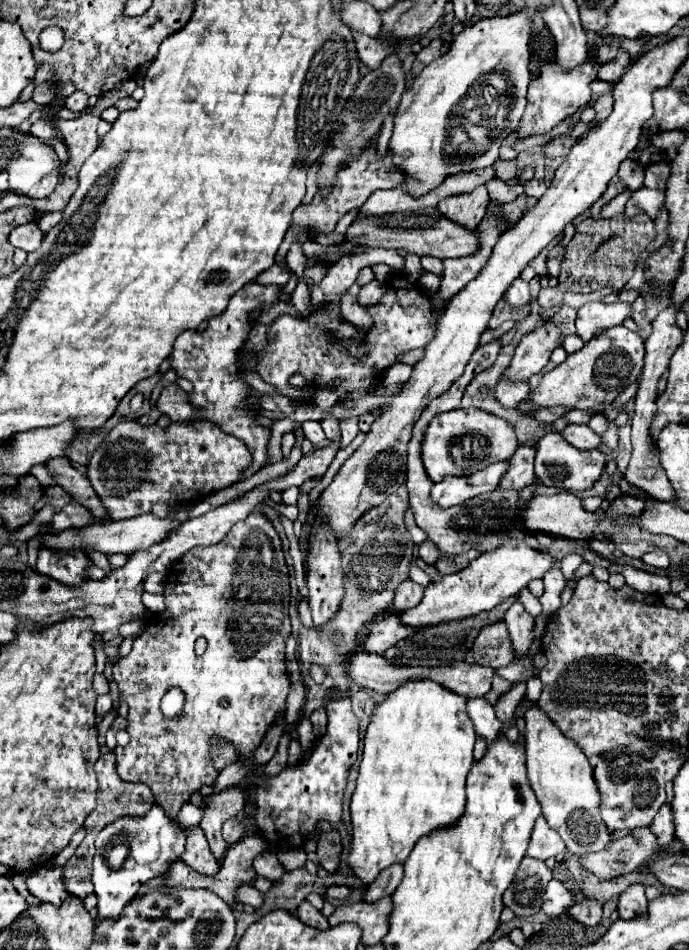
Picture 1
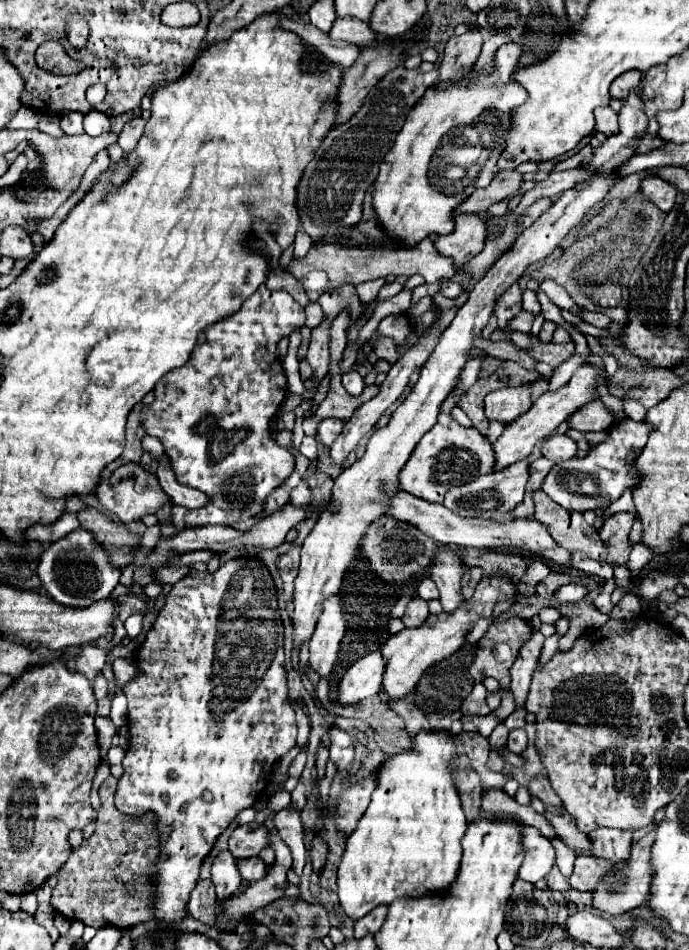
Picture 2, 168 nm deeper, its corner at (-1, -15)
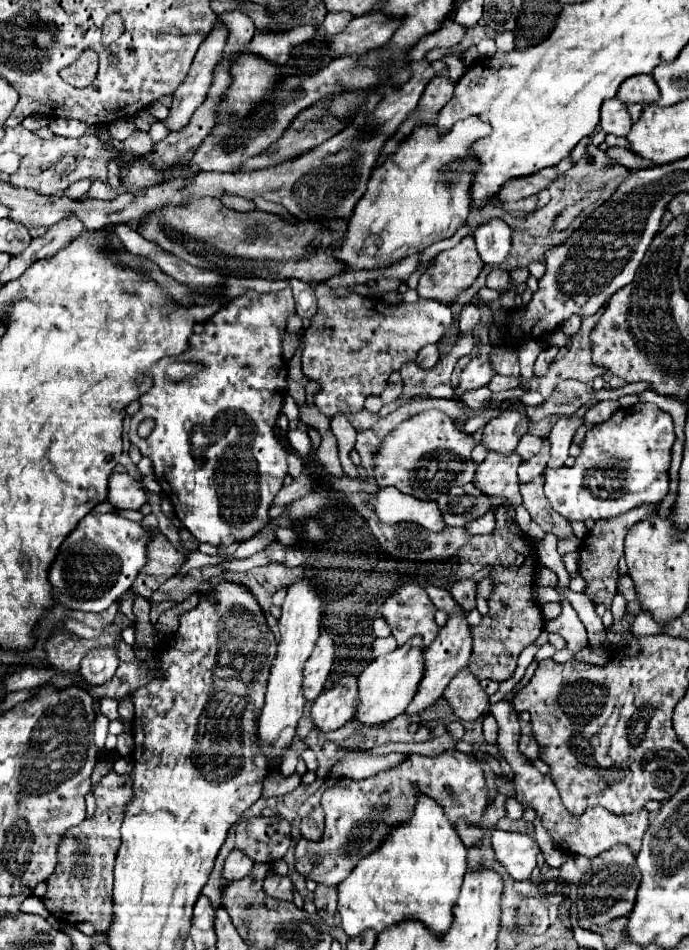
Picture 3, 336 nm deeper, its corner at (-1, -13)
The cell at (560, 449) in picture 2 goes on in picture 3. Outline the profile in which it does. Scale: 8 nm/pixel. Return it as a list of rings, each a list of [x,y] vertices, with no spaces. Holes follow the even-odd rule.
[[[525,433],[517,445],[517,453],[521,453],[523,459],[529,459],[533,455],[537,455],[545,445],[545,439],[543,437],[537,437],[537,435],[529,435]]]

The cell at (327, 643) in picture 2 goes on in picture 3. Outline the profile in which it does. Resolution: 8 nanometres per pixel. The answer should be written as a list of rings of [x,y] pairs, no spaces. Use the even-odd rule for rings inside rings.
[[[321,631],[321,637],[317,639],[317,645],[311,653],[311,657],[305,663],[305,677],[303,677],[303,695],[307,701],[313,701],[323,691],[323,685],[327,681],[327,675],[333,667],[333,635],[329,631]]]

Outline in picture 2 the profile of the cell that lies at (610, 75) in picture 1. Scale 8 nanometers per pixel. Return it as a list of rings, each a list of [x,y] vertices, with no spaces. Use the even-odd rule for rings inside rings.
[[[629,71],[625,75],[619,75],[611,83],[611,97],[613,99],[627,99],[631,91],[639,91],[641,87],[641,71]]]

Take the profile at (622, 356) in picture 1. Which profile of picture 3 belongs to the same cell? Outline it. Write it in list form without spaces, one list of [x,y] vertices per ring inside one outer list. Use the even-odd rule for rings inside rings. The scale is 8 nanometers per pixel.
[[[517,451],[503,455],[503,453],[487,453],[485,461],[477,465],[477,475],[473,479],[475,487],[479,487],[483,493],[493,497],[493,503],[499,505],[503,501],[511,501],[513,505],[521,505],[521,495],[519,495],[519,479],[517,479],[517,467],[521,465],[521,455]]]

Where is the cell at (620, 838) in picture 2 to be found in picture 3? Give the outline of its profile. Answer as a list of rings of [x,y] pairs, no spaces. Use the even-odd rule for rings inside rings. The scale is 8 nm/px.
[[[513,701],[495,703],[491,707],[491,713],[493,713],[493,717],[497,719],[497,725],[499,725],[499,737],[497,737],[499,753],[509,761],[513,775],[515,775],[513,783],[515,783],[515,791],[517,791],[517,795],[515,795],[517,801],[521,805],[531,805],[543,817],[547,833],[553,837],[553,841],[561,849],[577,853],[577,855],[585,855],[589,859],[595,859],[597,855],[601,855],[603,851],[619,845],[619,843],[631,845],[633,853],[637,853],[641,849],[643,833],[649,827],[647,809],[643,809],[641,813],[629,813],[625,817],[617,817],[617,815],[609,813],[607,809],[593,807],[593,809],[587,809],[581,817],[573,817],[571,813],[567,813],[565,805],[561,803],[557,787],[553,785],[551,777],[539,773],[535,767],[529,765],[529,759],[519,753],[519,749],[517,749],[517,737],[521,735],[519,733],[519,713],[517,713],[517,709],[513,709]]]

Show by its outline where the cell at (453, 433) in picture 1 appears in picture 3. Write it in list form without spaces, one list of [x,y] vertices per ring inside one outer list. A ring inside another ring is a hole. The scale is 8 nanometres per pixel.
[[[429,409],[403,421],[391,431],[377,449],[375,479],[377,485],[393,485],[401,493],[413,497],[425,497],[429,501],[439,499],[453,485],[465,485],[475,479],[477,463],[471,459],[471,451],[477,445],[473,435],[461,431],[455,421],[439,409]]]

